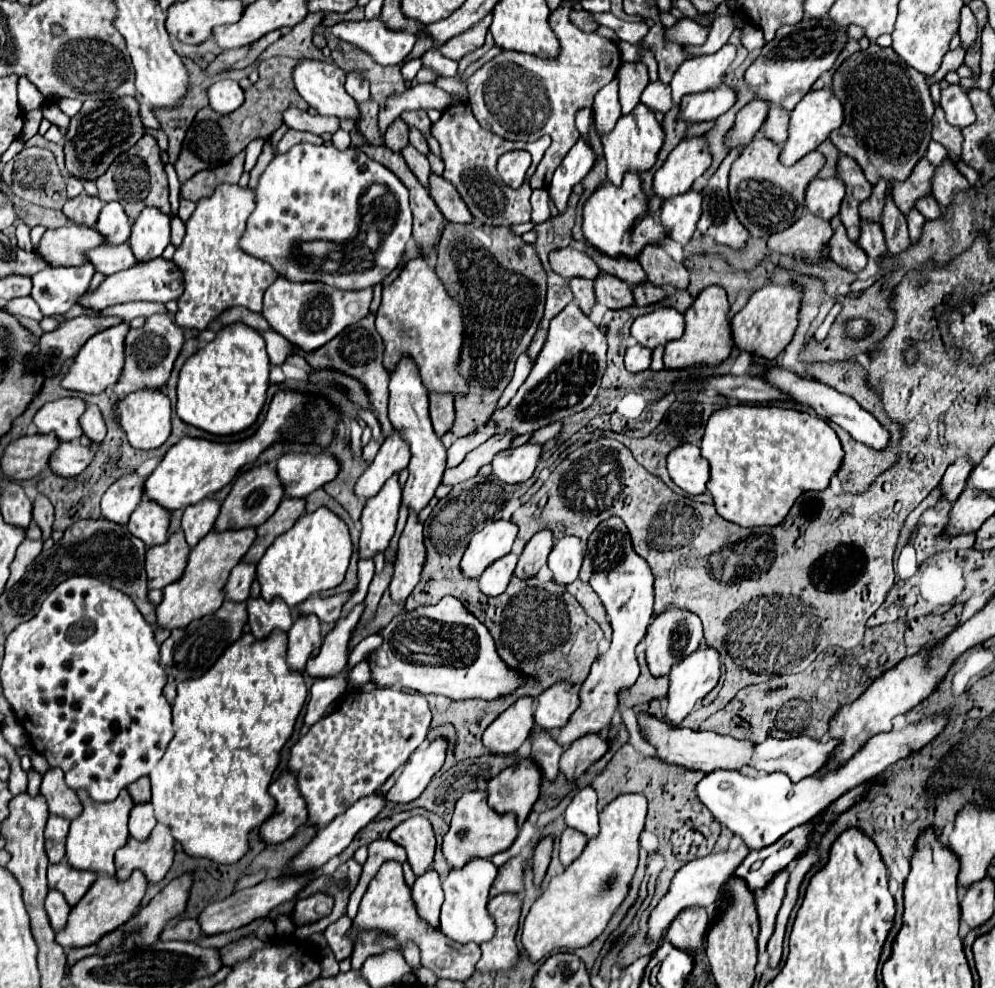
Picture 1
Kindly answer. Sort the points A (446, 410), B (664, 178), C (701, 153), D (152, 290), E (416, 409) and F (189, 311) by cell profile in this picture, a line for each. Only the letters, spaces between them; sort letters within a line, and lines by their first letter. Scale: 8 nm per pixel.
A
B C
D
E
F

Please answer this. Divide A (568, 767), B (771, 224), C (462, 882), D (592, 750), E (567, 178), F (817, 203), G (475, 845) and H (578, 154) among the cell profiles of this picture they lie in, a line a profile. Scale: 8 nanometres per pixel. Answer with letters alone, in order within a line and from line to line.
A D
B
C
E H
F
G

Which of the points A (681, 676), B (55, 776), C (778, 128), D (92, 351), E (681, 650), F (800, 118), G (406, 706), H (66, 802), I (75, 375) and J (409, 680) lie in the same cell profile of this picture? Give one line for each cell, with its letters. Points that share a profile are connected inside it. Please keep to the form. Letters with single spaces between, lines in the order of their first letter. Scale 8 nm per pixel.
A
B H
C
D I
E
F
G
J

